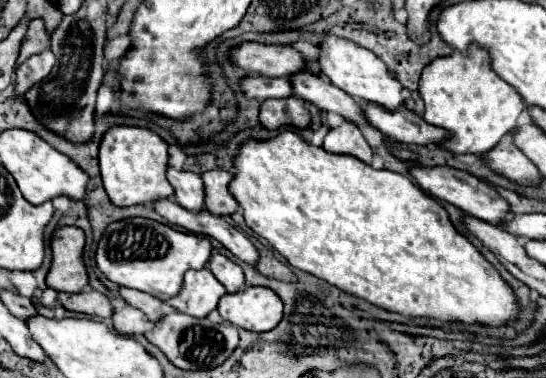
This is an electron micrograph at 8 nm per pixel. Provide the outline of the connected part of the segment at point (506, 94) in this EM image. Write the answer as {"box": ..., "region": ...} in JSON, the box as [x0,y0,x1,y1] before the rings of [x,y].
{"box":[418,46,524,154],"region":[[[472,46],[466,54],[452,52],[446,58],[436,58],[422,70],[418,90],[426,104],[424,120],[448,132],[440,148],[452,154],[490,152],[502,136],[510,134],[524,110],[522,96],[490,68],[490,58],[486,56],[482,48]]]}

